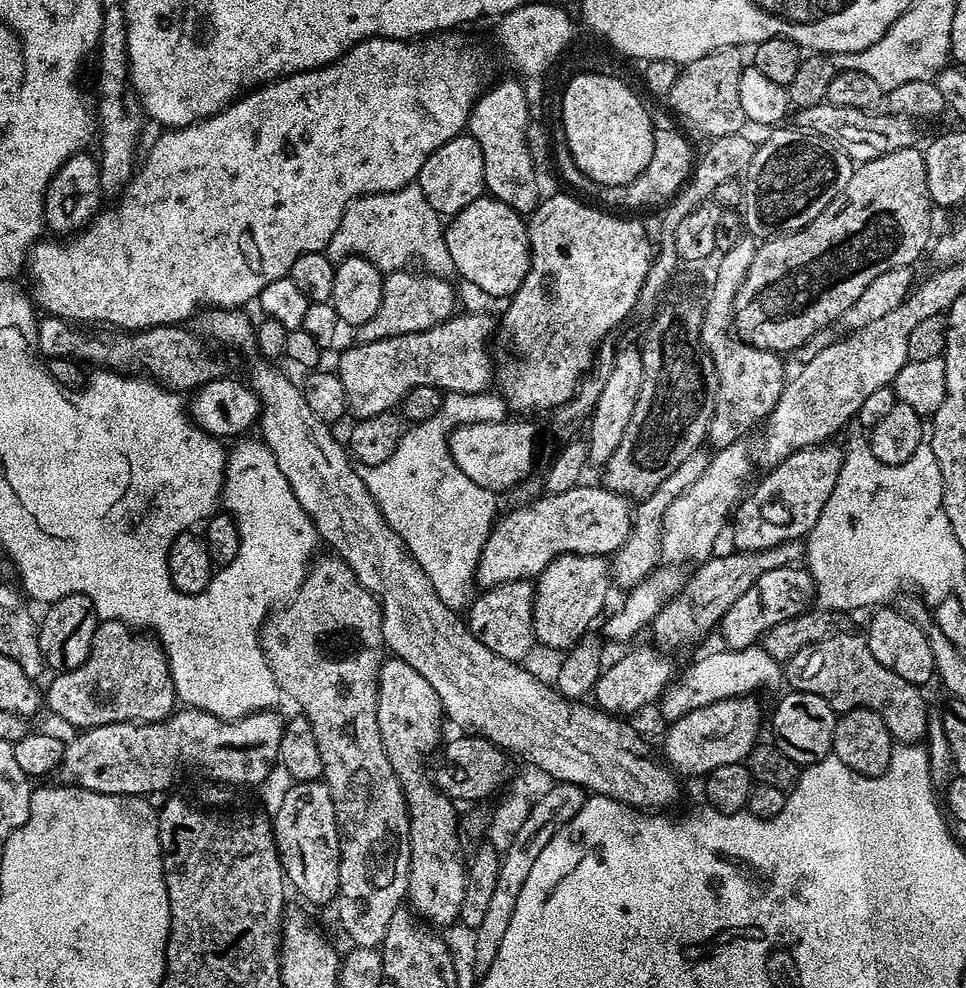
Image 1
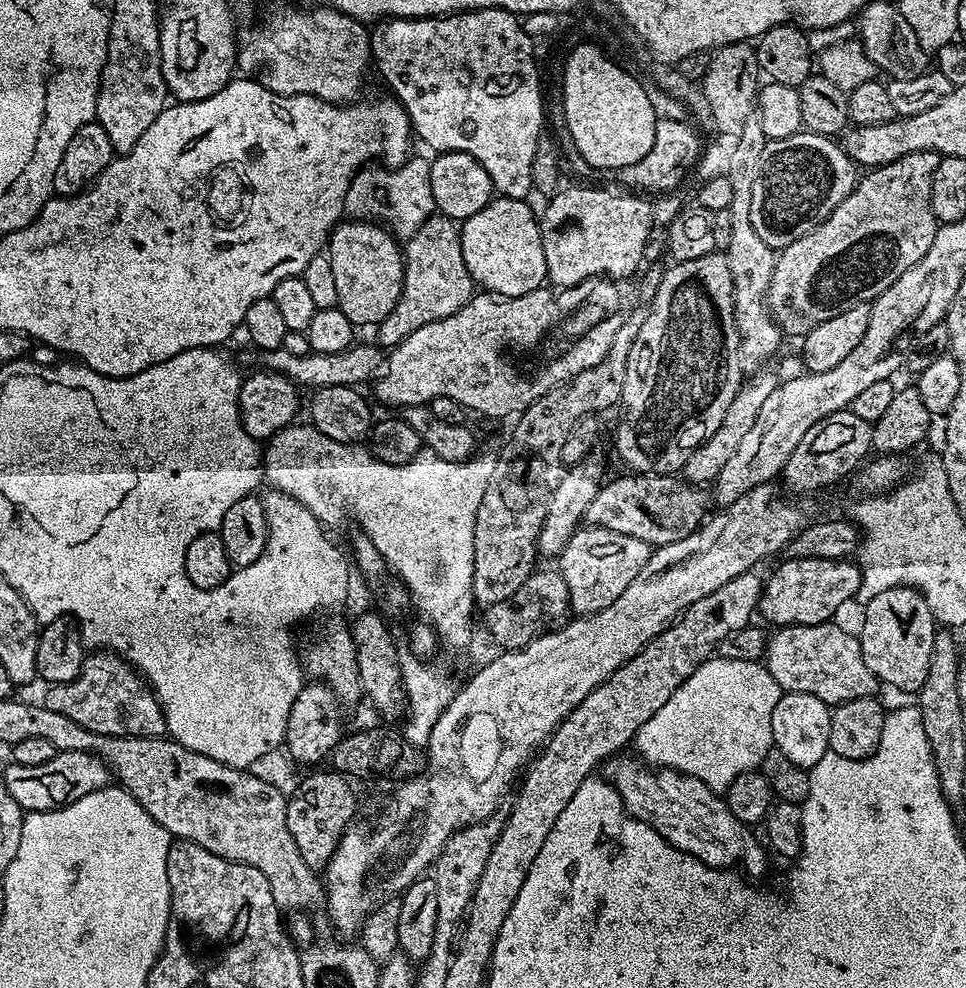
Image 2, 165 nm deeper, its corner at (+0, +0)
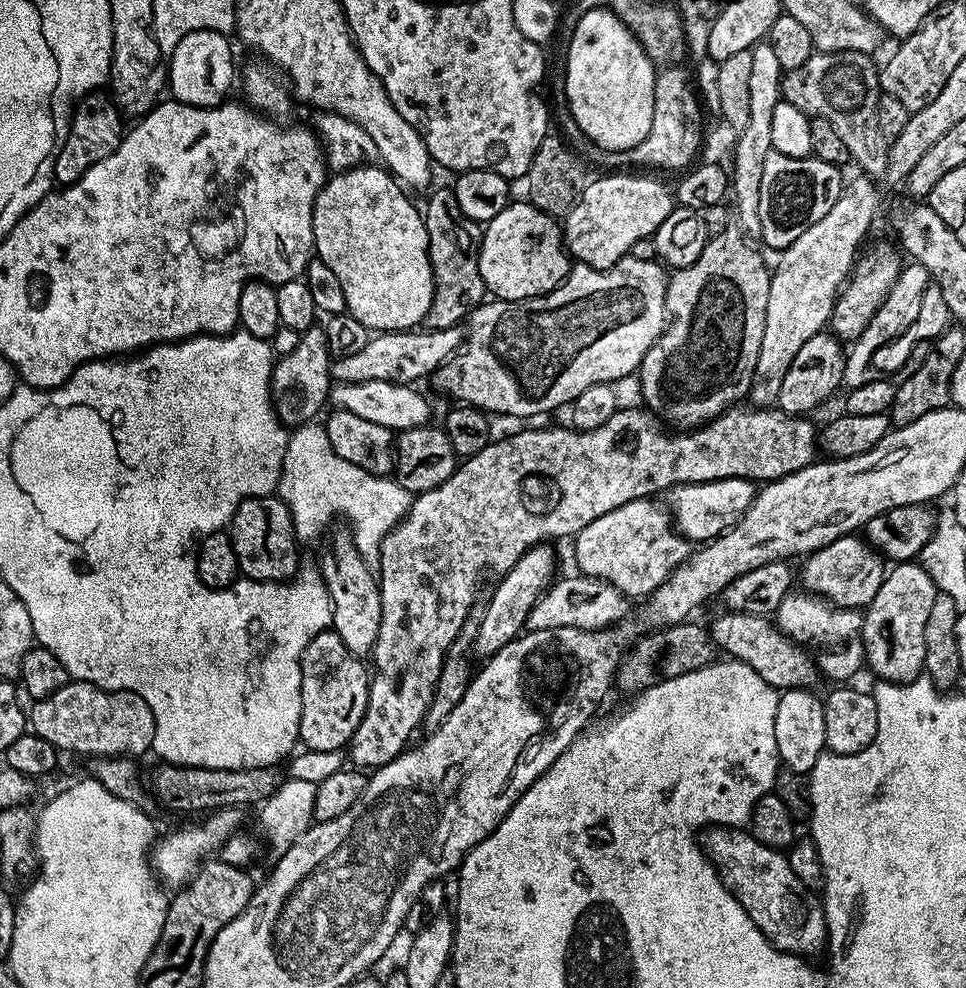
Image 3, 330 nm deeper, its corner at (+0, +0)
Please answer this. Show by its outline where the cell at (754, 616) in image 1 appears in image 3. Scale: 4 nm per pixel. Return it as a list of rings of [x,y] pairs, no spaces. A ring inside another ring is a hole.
[[[859,535],[843,536],[830,546],[822,546],[811,553],[803,561],[804,584],[809,593],[827,600],[829,604],[838,608],[863,610],[878,594],[878,586],[882,586],[886,575],[886,561],[867,539]]]

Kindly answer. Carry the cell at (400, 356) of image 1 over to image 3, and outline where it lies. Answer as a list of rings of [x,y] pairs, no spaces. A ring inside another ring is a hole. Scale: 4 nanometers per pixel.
[[[631,254],[624,257],[609,268],[591,268],[589,264],[579,262],[571,265],[566,279],[559,284],[554,290],[550,290],[544,296],[535,296],[529,300],[497,300],[489,299],[487,302],[480,304],[474,309],[471,316],[466,321],[466,335],[463,345],[455,356],[451,356],[438,371],[433,372],[430,377],[430,383],[440,392],[445,392],[448,396],[453,396],[453,401],[470,408],[479,408],[485,414],[497,412],[500,416],[540,416],[543,412],[552,412],[555,408],[571,405],[582,390],[591,384],[612,384],[620,380],[623,376],[628,376],[639,369],[642,358],[650,346],[660,336],[666,327],[666,309],[664,299],[668,289],[669,273],[666,271],[663,263],[656,260],[639,260]]]

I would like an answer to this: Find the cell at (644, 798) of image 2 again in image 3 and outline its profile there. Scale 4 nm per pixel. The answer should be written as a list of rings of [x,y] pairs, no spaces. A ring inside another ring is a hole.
[[[712,826],[707,829],[703,837],[702,847],[711,860],[712,865],[716,867],[716,872],[720,875],[720,881],[728,887],[734,894],[736,901],[746,910],[746,914],[762,930],[762,934],[779,952],[788,952],[792,956],[802,956],[813,958],[825,951],[826,941],[828,939],[828,923],[824,921],[824,906],[819,895],[814,894],[813,889],[807,888],[790,870],[790,862],[783,851],[762,846],[752,837],[751,831],[733,830],[731,828],[721,828]]]

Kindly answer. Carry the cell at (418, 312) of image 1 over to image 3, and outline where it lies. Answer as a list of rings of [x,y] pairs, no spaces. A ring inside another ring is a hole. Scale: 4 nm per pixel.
[[[448,186],[438,189],[429,198],[428,205],[423,205],[422,215],[436,283],[434,302],[430,302],[426,324],[428,328],[454,328],[467,321],[474,309],[486,300],[486,289],[480,273],[482,228],[462,214],[462,206],[458,206],[458,198],[454,198]]]

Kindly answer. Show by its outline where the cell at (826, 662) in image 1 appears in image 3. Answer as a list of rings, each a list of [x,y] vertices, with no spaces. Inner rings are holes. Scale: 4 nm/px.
[[[727,610],[721,611],[721,613],[721,616],[714,617],[712,624],[710,623],[712,640],[715,641],[725,657],[739,660],[740,663],[750,666],[750,670],[758,673],[768,683],[769,688],[808,690],[813,687],[812,683],[816,679],[821,679],[822,673],[816,667],[813,653],[773,626],[769,617],[750,616],[745,612],[729,612]]]

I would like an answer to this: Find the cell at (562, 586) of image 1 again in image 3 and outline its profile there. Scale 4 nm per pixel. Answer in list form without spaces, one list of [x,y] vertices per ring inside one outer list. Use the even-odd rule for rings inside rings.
[[[652,498],[631,500],[626,506],[618,506],[610,510],[610,514],[602,514],[602,518],[594,518],[590,526],[586,526],[574,538],[576,544],[576,564],[581,573],[586,576],[596,576],[600,580],[610,582],[619,592],[629,598],[651,596],[653,590],[662,586],[672,571],[679,568],[690,555],[690,542],[680,535],[673,524],[667,507],[656,505]]]

